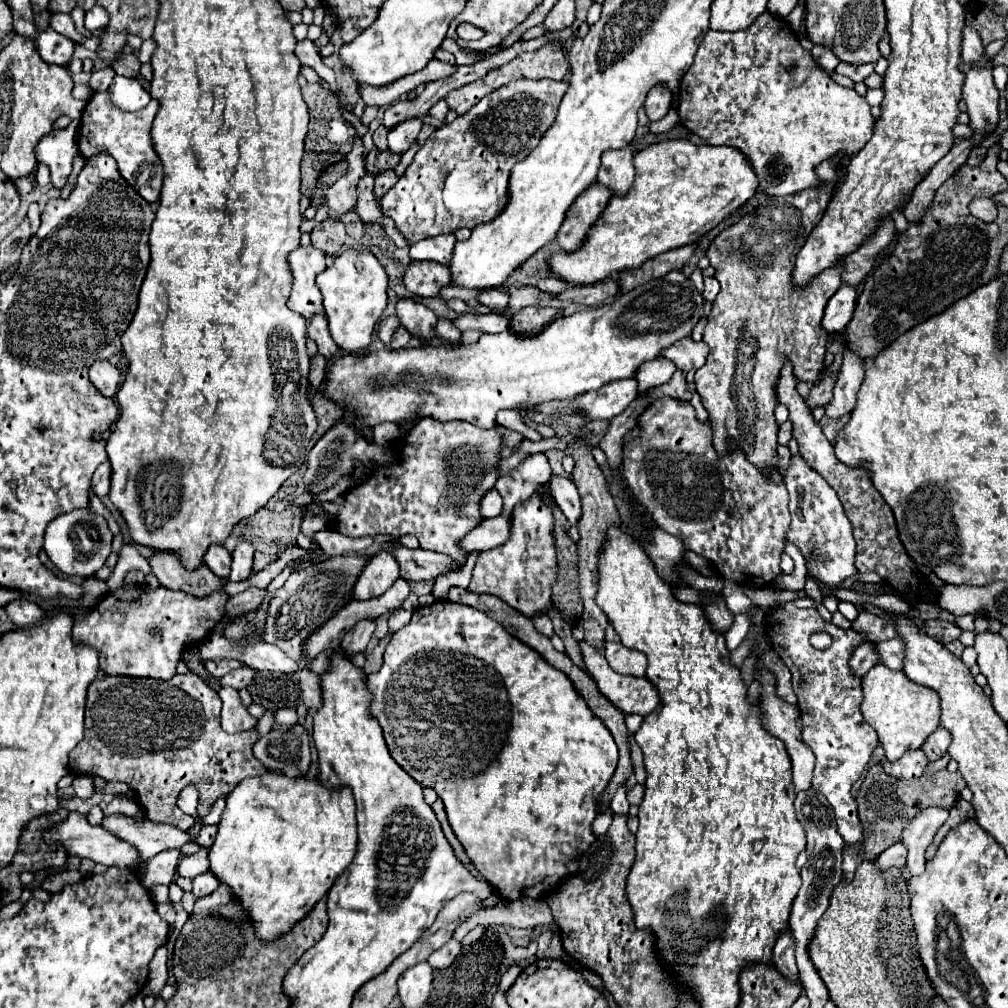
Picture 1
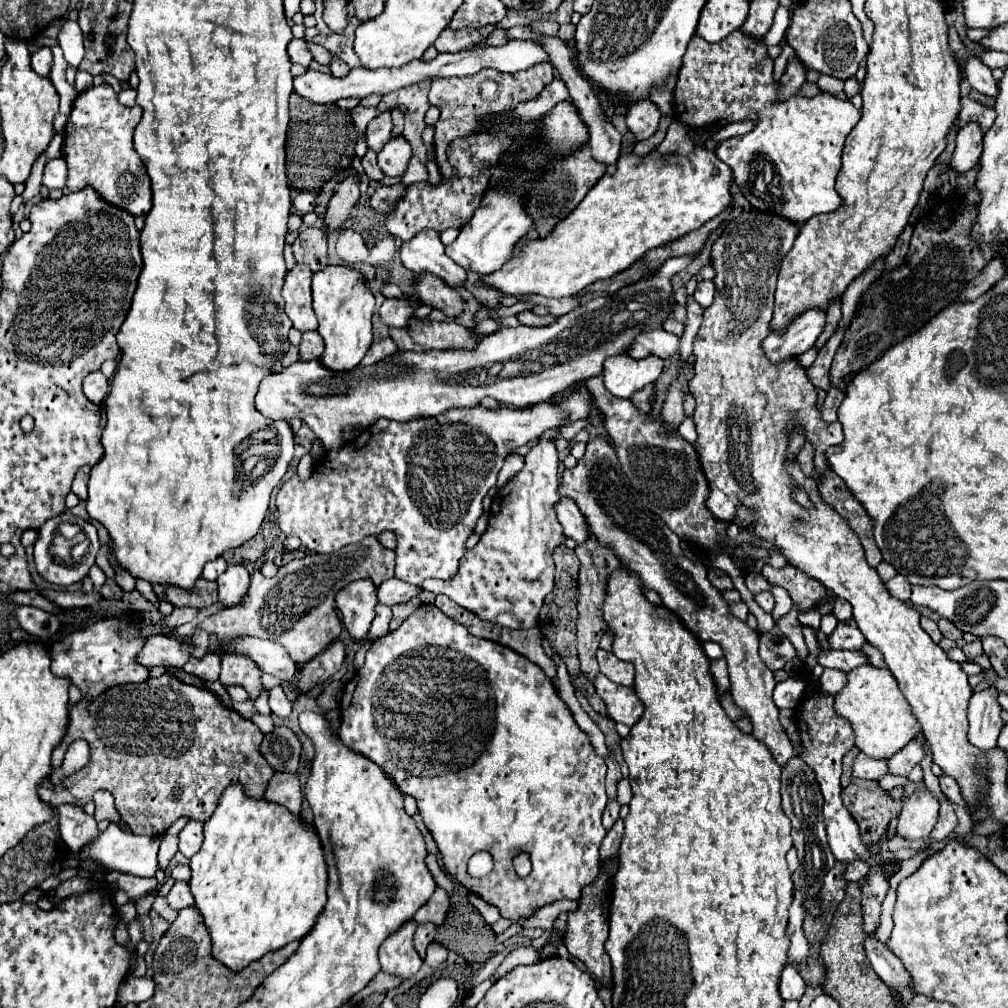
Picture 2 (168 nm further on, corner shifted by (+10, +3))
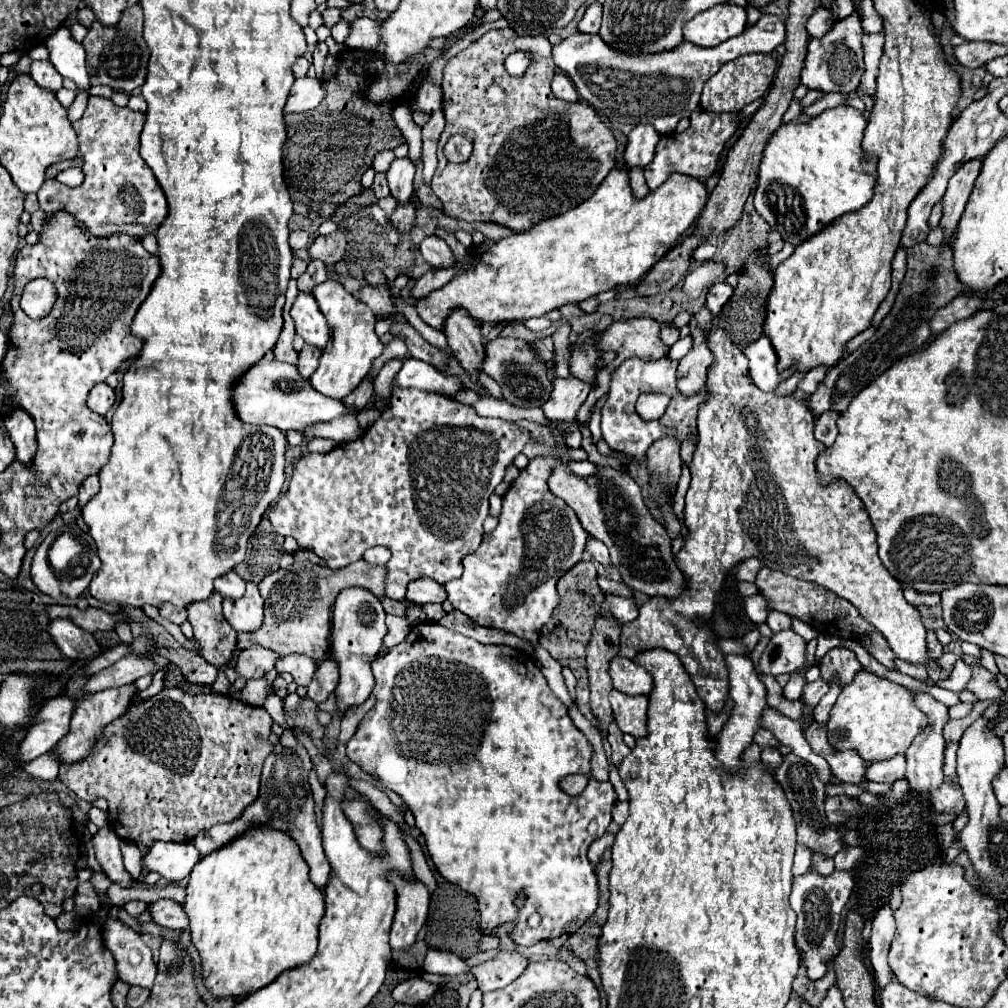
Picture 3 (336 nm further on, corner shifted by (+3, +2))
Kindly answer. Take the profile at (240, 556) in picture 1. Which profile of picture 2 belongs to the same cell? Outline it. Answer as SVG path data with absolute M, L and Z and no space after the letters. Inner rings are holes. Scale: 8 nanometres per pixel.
M227 565L227 571L217 577L217 585L219 585L219 601L223 605L239 605L243 601L243 597L247 595L247 587L249 587L249 571L243 565Z

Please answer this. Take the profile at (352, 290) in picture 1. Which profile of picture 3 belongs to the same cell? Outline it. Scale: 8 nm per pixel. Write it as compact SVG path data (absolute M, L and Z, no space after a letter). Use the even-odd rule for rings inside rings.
M326 280L312 290L312 296L316 298L318 308L322 310L324 318L328 320L330 342L328 342L328 348L322 352L318 370L310 376L308 382L316 392L320 392L328 398L342 400L364 380L364 376L370 370L372 360L382 354L384 344L374 334L376 318L374 318L372 310L368 310L350 292L346 292L342 284L334 282L334 280Z

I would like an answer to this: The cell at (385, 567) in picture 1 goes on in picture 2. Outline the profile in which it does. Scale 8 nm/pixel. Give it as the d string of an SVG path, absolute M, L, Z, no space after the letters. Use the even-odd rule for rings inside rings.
M369 577L353 581L353 585L347 585L337 593L335 603L341 611L341 621L345 629L351 633L351 637L365 639L371 621L375 619L375 605L377 605L373 581Z

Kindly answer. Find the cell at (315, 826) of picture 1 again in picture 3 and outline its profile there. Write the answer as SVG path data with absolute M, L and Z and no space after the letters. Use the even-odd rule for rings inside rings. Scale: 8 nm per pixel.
M252 828L236 842L204 856L194 866L186 890L184 912L190 920L190 938L202 958L204 986L216 1000L244 998L274 982L282 972L308 964L316 954L324 894L310 882L308 864L296 842L280 830Z

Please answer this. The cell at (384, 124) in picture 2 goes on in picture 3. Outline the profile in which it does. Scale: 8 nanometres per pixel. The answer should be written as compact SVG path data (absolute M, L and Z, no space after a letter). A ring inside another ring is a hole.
M384 150L384 152L378 152L376 154L376 158L374 158L374 164L372 164L372 168L376 170L376 172L386 172L388 168L390 168L390 164L394 162L394 152L392 150Z

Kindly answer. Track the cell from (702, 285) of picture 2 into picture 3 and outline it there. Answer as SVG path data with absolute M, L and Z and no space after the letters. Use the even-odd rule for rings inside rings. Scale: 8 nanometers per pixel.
M726 282L714 284L714 286L708 290L708 296L706 296L706 306L708 306L708 310L710 310L712 314L718 314L718 312L724 308L724 304L730 300L732 292L734 292L734 288L732 288L730 284L726 284Z

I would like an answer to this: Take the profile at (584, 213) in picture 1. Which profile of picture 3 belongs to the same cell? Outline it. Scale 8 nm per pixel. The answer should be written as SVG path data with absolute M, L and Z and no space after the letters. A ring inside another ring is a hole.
M510 28L486 32L448 60L442 80L446 128L438 142L438 168L430 184L434 194L440 198L446 216L466 222L496 222L512 232L524 232L540 220L576 208L596 192L616 164L616 140L592 106L586 102L570 104L552 94L550 82L554 74L556 66L552 62L552 44L544 36L520 38ZM512 52L530 54L530 66L522 76L510 76L504 68L504 60ZM492 84L498 84L506 92L506 100L502 104L486 102L486 90ZM450 134L464 134L474 140L474 154L468 162L452 164L442 154Z

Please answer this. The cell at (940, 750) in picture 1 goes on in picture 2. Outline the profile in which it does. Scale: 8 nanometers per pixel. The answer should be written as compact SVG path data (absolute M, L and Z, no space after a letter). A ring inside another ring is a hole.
M913 739L889 759L889 773L907 775L915 765L923 761L923 757L925 757L925 743Z

